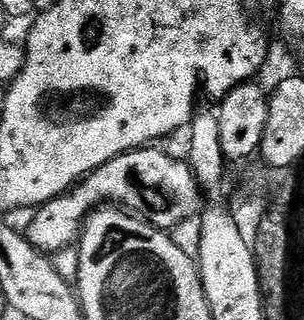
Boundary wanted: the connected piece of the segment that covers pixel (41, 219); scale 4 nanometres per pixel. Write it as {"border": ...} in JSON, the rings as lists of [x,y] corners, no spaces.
{"border":[[[143,147],[116,155],[116,159],[104,163],[96,172],[87,173],[67,193],[37,206],[30,226],[24,229],[27,239],[47,255],[69,249],[81,238],[86,218],[99,207],[106,206],[125,207],[135,217],[142,217],[149,225],[167,231],[174,231],[189,217],[197,218],[204,208],[204,194],[198,188],[198,180],[183,158],[181,161],[158,148],[162,147]]]}

